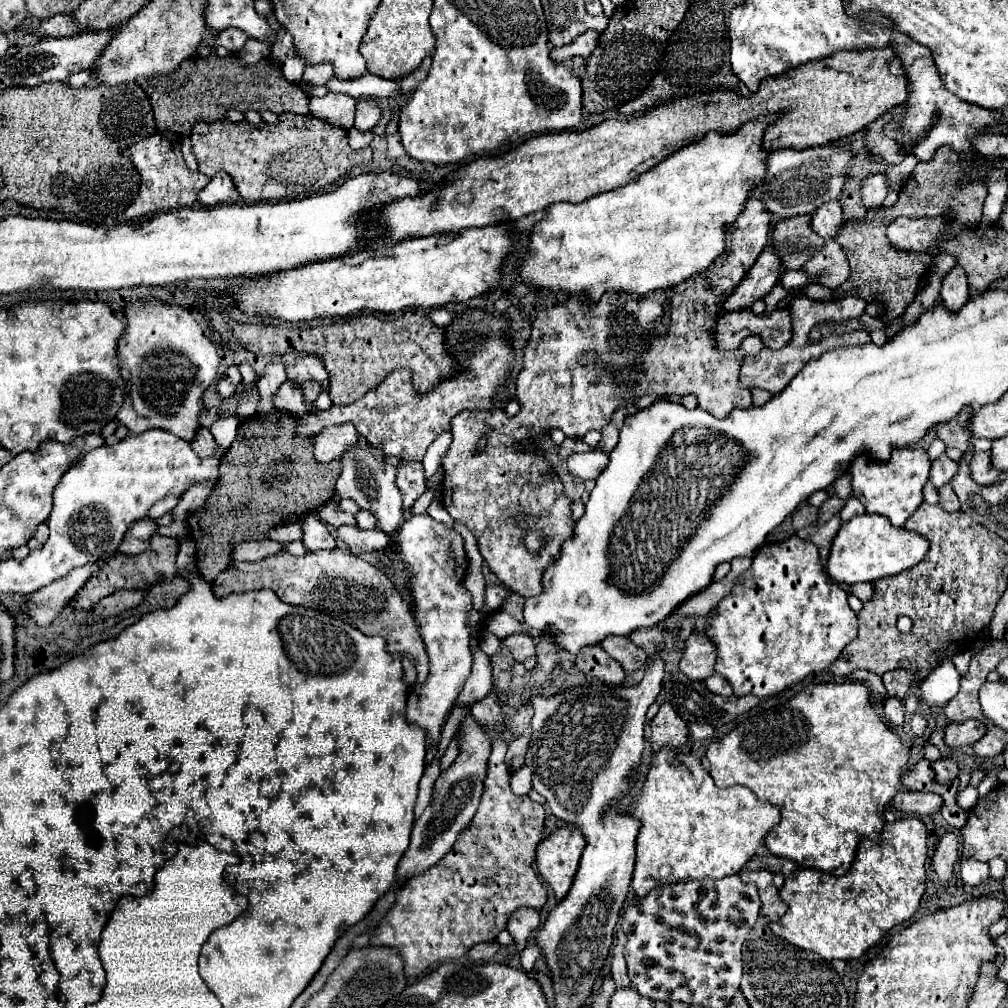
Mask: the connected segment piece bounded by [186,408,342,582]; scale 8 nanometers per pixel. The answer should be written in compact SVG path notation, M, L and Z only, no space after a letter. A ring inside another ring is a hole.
M278 408L266 414L256 414L240 422L238 436L220 464L220 482L216 484L214 492L208 496L204 506L186 518L188 538L192 536L196 544L198 572L206 580L212 582L220 572L224 572L224 568L228 568L228 564L232 562L230 554L238 542L264 540L270 528L278 524L296 522L304 514L316 510L318 506L322 506L334 496L336 480L342 472L342 462L340 460L332 460L326 464L316 462L314 452L312 452L314 450L312 438L302 438L296 432L296 424L298 424L298 418L294 414L290 414L288 410L278 410Z

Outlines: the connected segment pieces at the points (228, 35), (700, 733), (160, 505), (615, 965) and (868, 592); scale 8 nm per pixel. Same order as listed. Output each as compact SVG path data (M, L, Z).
M226 28L224 32L218 32L214 36L214 46L224 46L226 50L242 50L246 40L248 36L238 28Z
M690 724L688 728L690 728L694 740L712 740L714 738L714 728L710 724Z
M160 500L160 502L156 502L156 504L150 508L148 516L154 520L154 518L160 518L162 514L170 512L172 508L174 508L174 500Z
M618 930L616 940L614 940L614 950L612 950L612 970L610 970L616 986L630 986L630 980L628 980L628 974L626 974L626 962L624 962L624 954L622 954L624 944L626 944L624 932Z
M856 584L856 586L850 590L850 594L854 594L856 598L860 598L862 602L868 602L868 600L872 600L872 596L874 596L874 586L872 586L872 584Z

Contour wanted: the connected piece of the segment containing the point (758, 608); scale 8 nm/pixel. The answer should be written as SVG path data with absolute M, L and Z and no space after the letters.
M798 536L778 544L764 544L756 552L752 566L738 576L732 592L718 602L716 612L706 636L716 642L716 672L732 684L736 696L754 694L766 698L800 684L808 674L830 668L858 632L856 614L848 606L848 592L822 570L818 548Z

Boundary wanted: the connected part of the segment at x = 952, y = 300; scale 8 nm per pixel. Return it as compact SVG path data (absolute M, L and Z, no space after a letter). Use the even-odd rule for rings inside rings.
M954 266L944 278L942 278L942 290L940 290L940 298L944 302L946 308L950 310L960 310L968 298L970 290L968 290L968 280L966 280L966 272L962 270L962 266Z

